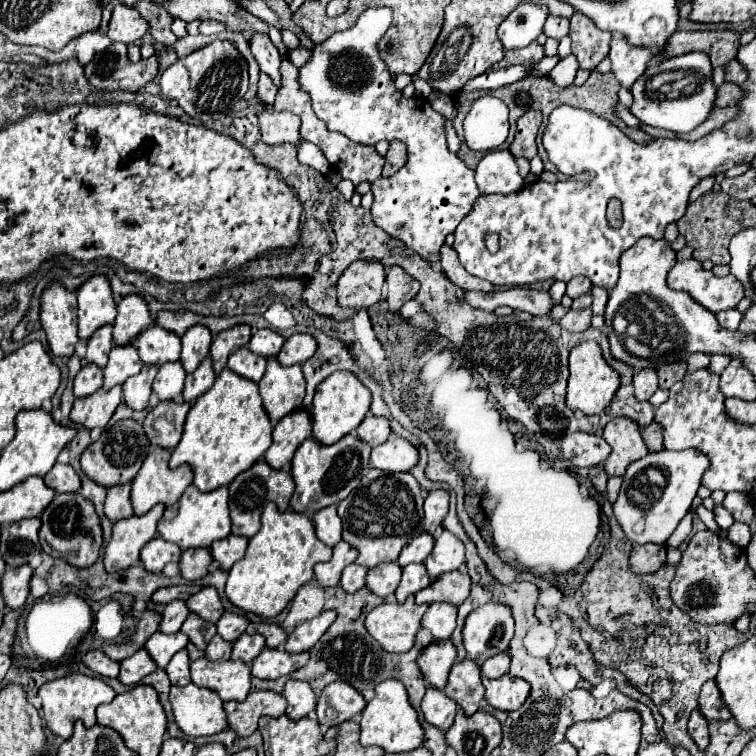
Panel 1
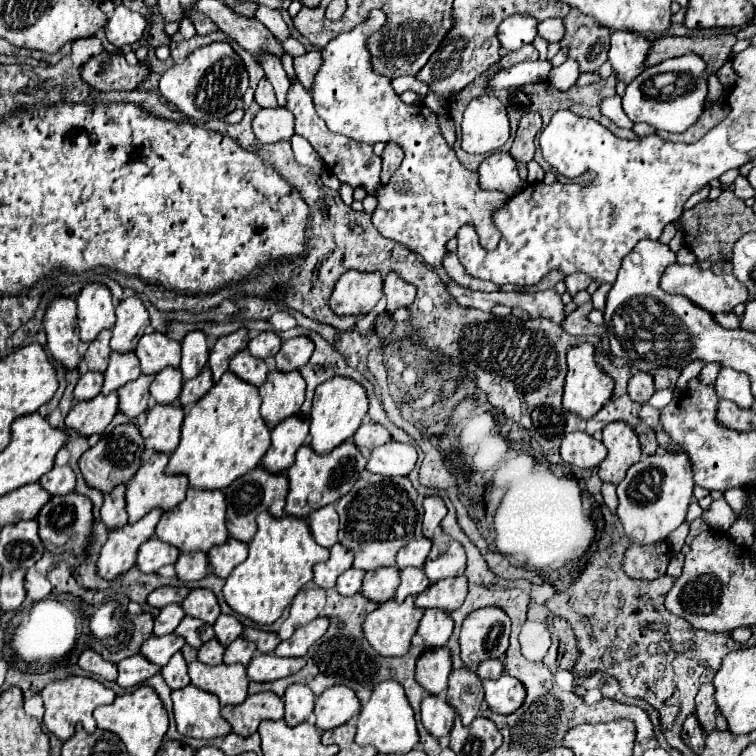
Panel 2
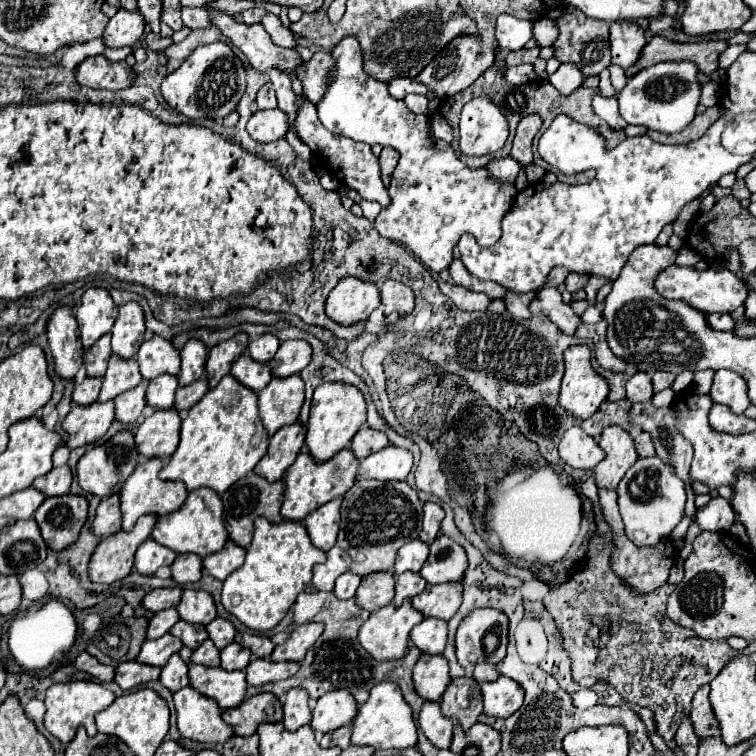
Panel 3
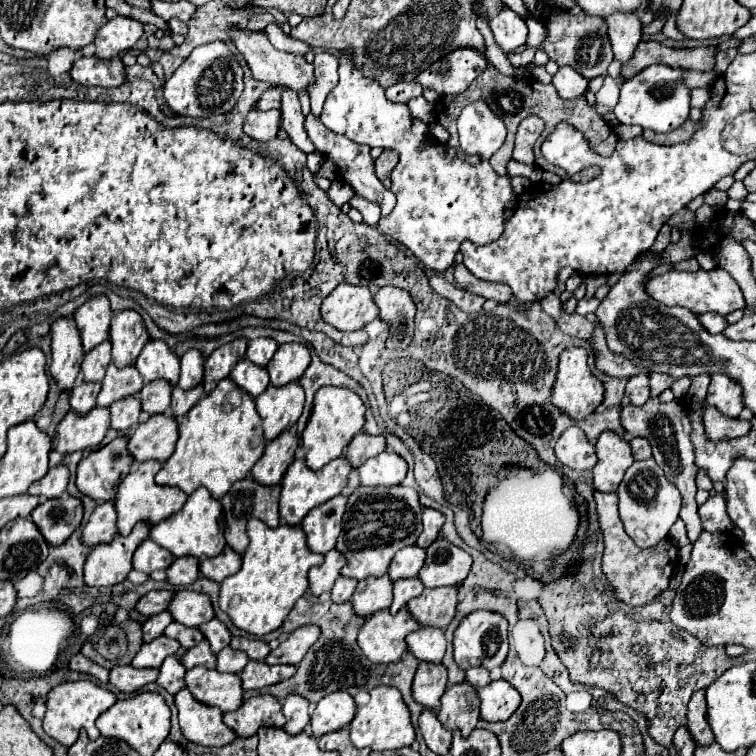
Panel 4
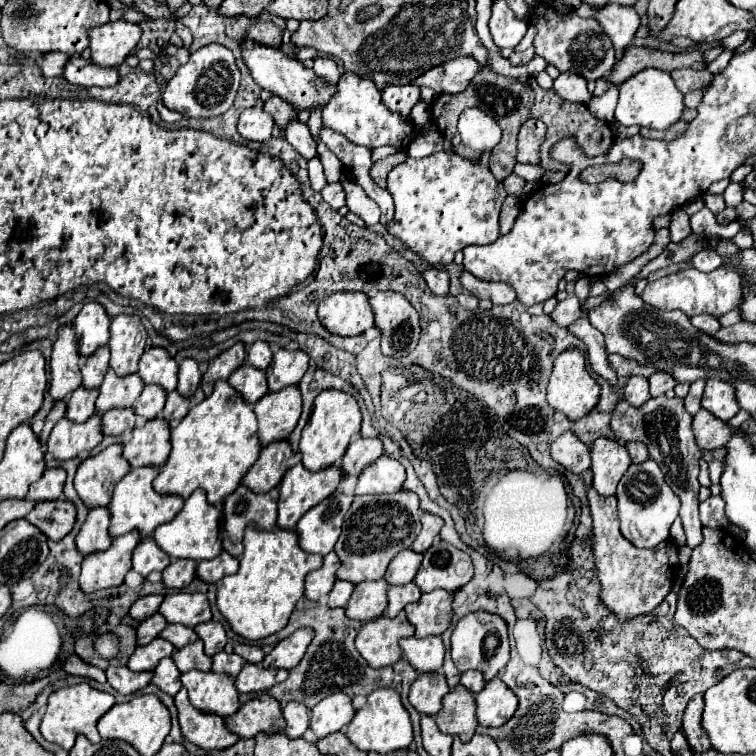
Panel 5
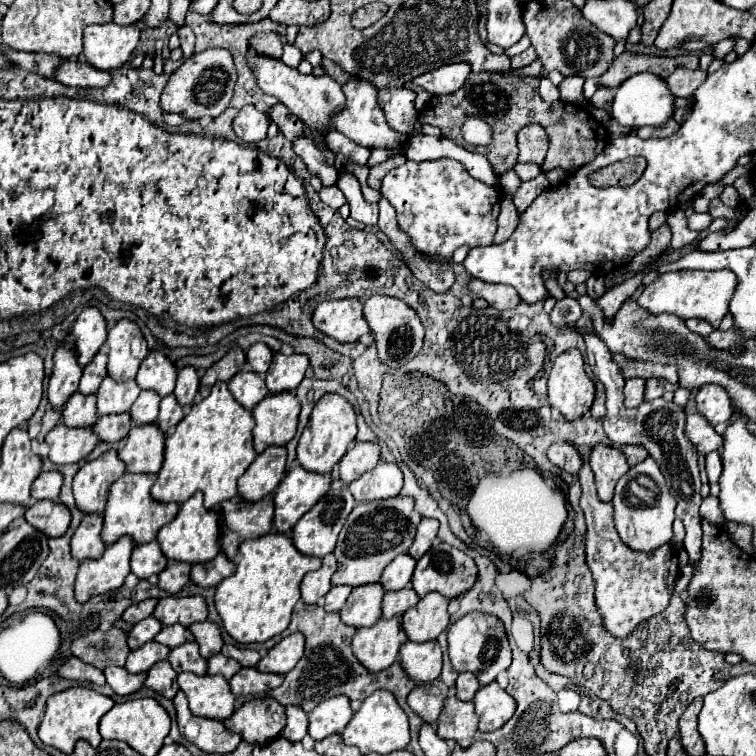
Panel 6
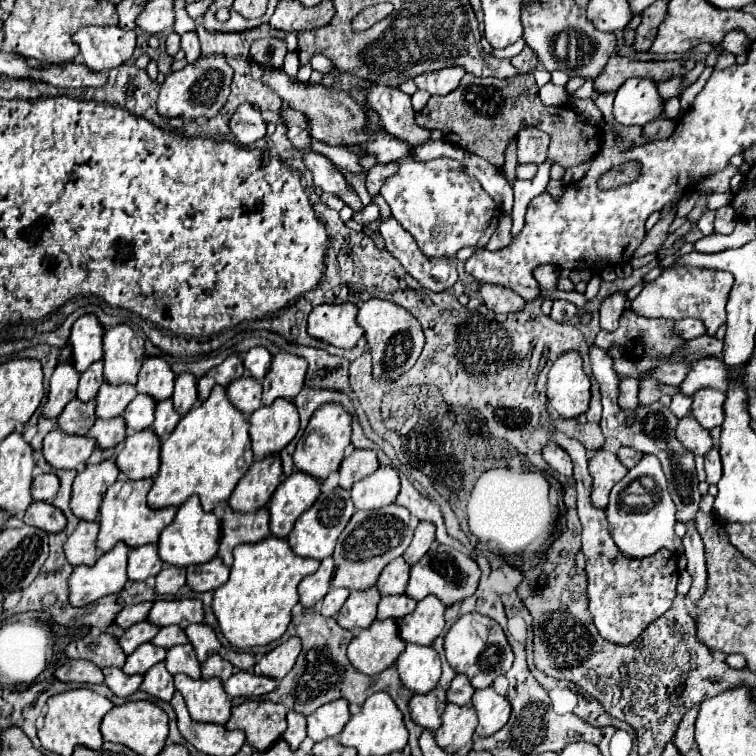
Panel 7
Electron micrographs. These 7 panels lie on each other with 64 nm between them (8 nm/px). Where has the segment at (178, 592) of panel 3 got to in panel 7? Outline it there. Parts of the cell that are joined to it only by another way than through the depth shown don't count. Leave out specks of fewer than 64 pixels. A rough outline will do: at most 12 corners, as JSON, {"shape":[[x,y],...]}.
{"shape":[[152,602],[126,606],[116,624],[130,628],[144,620],[152,608]]}

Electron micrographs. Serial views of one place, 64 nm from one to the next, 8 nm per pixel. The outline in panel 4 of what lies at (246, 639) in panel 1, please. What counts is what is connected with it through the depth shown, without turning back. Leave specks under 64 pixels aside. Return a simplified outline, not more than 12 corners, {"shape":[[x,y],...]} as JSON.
{"shape":[[242,650],[218,652],[218,670],[240,674],[248,664]]}

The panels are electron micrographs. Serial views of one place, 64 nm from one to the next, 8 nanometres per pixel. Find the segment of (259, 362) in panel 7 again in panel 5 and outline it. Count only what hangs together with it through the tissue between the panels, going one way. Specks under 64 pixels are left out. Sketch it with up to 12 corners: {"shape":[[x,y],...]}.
{"shape":[[268,342],[248,346],[248,362],[266,370],[272,362],[272,348]]}

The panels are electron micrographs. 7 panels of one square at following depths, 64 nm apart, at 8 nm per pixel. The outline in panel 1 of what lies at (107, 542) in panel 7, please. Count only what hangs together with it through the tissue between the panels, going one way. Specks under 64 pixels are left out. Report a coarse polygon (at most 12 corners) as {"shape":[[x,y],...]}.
{"shape":[[154,448],[132,480],[134,514],[174,504],[194,472]]}

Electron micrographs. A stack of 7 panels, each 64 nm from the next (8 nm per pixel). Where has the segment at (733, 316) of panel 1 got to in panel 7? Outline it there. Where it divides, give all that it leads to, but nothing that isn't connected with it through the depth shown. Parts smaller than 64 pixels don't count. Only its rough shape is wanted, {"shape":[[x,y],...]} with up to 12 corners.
{"shape":[[684,318],[676,322],[676,334],[686,340],[704,336],[700,320]]}

